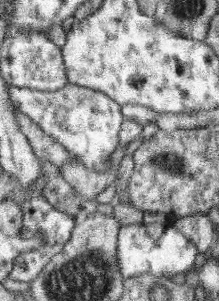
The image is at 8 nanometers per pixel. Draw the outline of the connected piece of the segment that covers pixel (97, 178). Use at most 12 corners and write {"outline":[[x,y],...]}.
{"outline":[[76,158],[60,169],[80,195],[92,200],[113,187],[116,169],[94,172]]}

